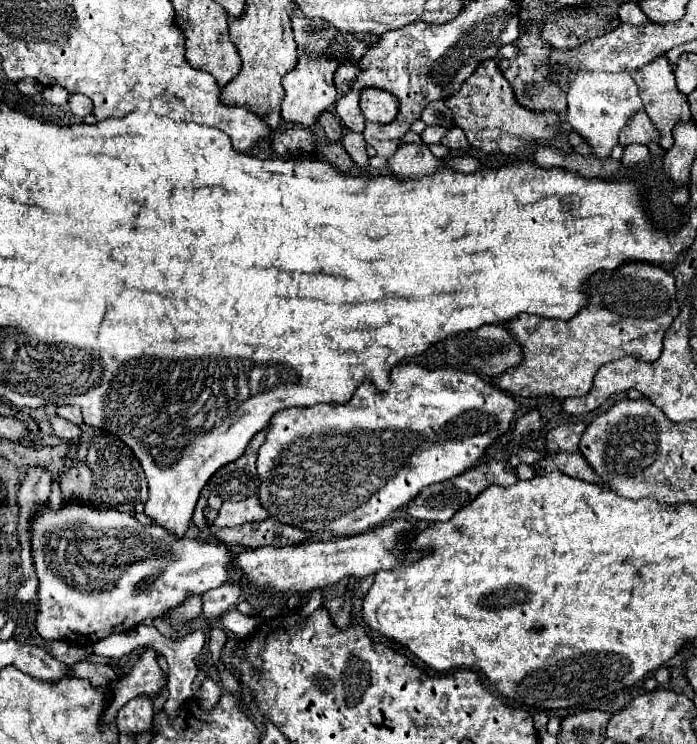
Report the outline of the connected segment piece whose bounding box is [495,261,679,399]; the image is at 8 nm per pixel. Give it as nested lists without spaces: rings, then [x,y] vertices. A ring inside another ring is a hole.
[[[627,261],[613,271],[593,273],[585,283],[585,293],[585,307],[569,321],[521,313],[503,323],[511,337],[519,341],[523,359],[519,365],[495,377],[499,389],[523,397],[581,397],[591,389],[593,377],[601,365],[623,355],[637,355],[643,361],[655,361],[661,355],[663,335],[679,315],[675,279],[671,273],[653,263]]]

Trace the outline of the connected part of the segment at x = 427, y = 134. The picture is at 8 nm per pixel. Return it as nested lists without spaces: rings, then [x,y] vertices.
[[[429,125],[429,127],[421,133],[421,139],[423,139],[427,145],[439,143],[439,141],[447,135],[449,129],[451,129],[451,127],[435,127],[435,125]]]

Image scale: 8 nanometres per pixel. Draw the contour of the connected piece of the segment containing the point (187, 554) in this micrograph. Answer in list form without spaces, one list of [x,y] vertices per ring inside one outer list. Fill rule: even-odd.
[[[77,501],[67,503],[59,511],[45,509],[37,515],[31,525],[31,547],[33,561],[39,577],[39,603],[37,603],[37,631],[45,639],[77,641],[83,645],[93,645],[111,633],[123,633],[145,619],[157,619],[167,609],[181,605],[189,593],[205,593],[213,587],[225,583],[231,575],[225,571],[227,561],[235,559],[225,543],[199,543],[195,539],[183,537],[173,539],[167,531],[157,525],[141,525],[131,513],[121,513],[113,509],[93,509]],[[159,575],[159,579],[143,593],[133,591],[135,585],[149,577]]]

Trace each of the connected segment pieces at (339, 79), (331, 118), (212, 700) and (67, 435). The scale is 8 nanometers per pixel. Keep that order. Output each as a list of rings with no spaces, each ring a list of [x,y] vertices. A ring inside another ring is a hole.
[[[347,63],[347,65],[341,65],[335,73],[335,87],[337,87],[337,93],[339,95],[345,95],[345,91],[351,89],[351,81],[353,77],[359,73],[357,65],[355,63]]]
[[[323,111],[323,113],[319,115],[319,123],[321,123],[321,127],[323,127],[323,131],[325,131],[325,135],[327,135],[327,139],[329,139],[331,143],[341,141],[345,127],[341,125],[339,117],[337,117],[333,111]]]
[[[207,677],[207,679],[203,681],[203,685],[201,685],[201,691],[199,691],[197,699],[203,703],[203,707],[209,709],[209,707],[213,707],[213,705],[219,701],[219,695],[221,695],[219,683],[217,683],[215,679]]]
[[[51,415],[51,425],[53,425],[53,433],[59,439],[67,439],[67,441],[75,441],[81,435],[81,427],[67,423],[67,419],[61,419],[57,415]]]

